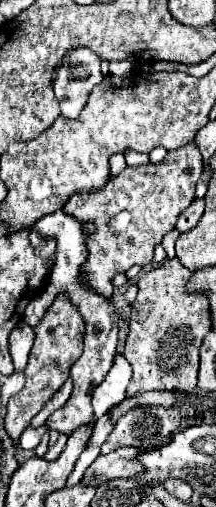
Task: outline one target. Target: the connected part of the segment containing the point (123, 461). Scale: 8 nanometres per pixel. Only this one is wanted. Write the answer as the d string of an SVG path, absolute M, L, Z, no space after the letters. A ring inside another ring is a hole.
M119 447L111 451L109 455L99 455L93 465L85 471L81 485L85 487L97 487L105 481L125 477L125 475L135 475L143 471L143 467L135 461L139 449L135 447Z

